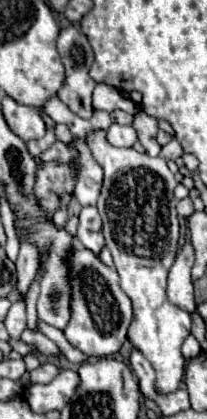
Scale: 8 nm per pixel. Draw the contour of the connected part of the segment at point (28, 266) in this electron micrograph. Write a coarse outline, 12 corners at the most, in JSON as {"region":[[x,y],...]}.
{"region":[[20,241],[18,291],[24,295],[38,271],[40,251]]}

